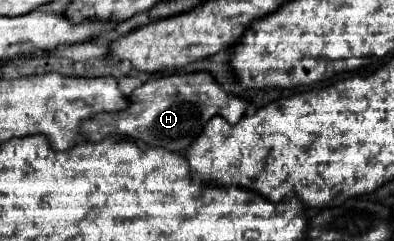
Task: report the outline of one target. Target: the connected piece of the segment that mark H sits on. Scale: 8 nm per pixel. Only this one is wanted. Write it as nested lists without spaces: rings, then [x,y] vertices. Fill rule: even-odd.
[[[197,71],[185,75],[165,75],[143,83],[131,95],[131,107],[117,113],[99,113],[97,117],[83,123],[83,137],[87,141],[101,141],[105,135],[125,135],[147,145],[165,147],[169,151],[185,153],[203,127],[215,115],[221,115],[231,125],[237,123],[249,105],[249,99],[225,93],[225,89],[215,81],[211,73]]]

